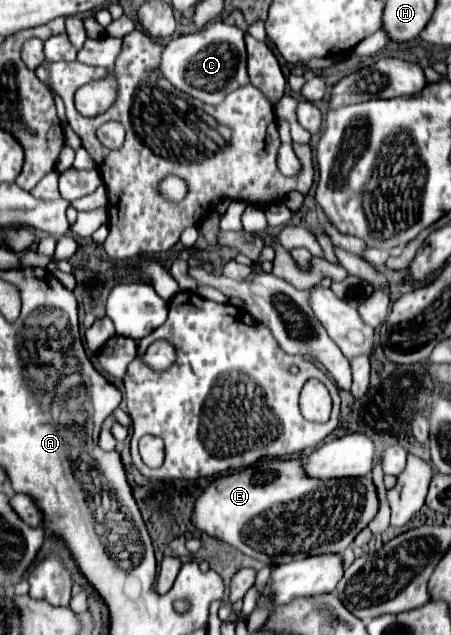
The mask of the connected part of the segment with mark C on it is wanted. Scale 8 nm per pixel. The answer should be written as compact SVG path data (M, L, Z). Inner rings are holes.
M223 21L209 23L205 29L181 37L173 37L161 53L161 65L159 71L169 83L203 101L209 105L219 105L225 95L239 89L241 85L249 83L247 77L247 53L245 53L245 33L233 25L227 25Z

